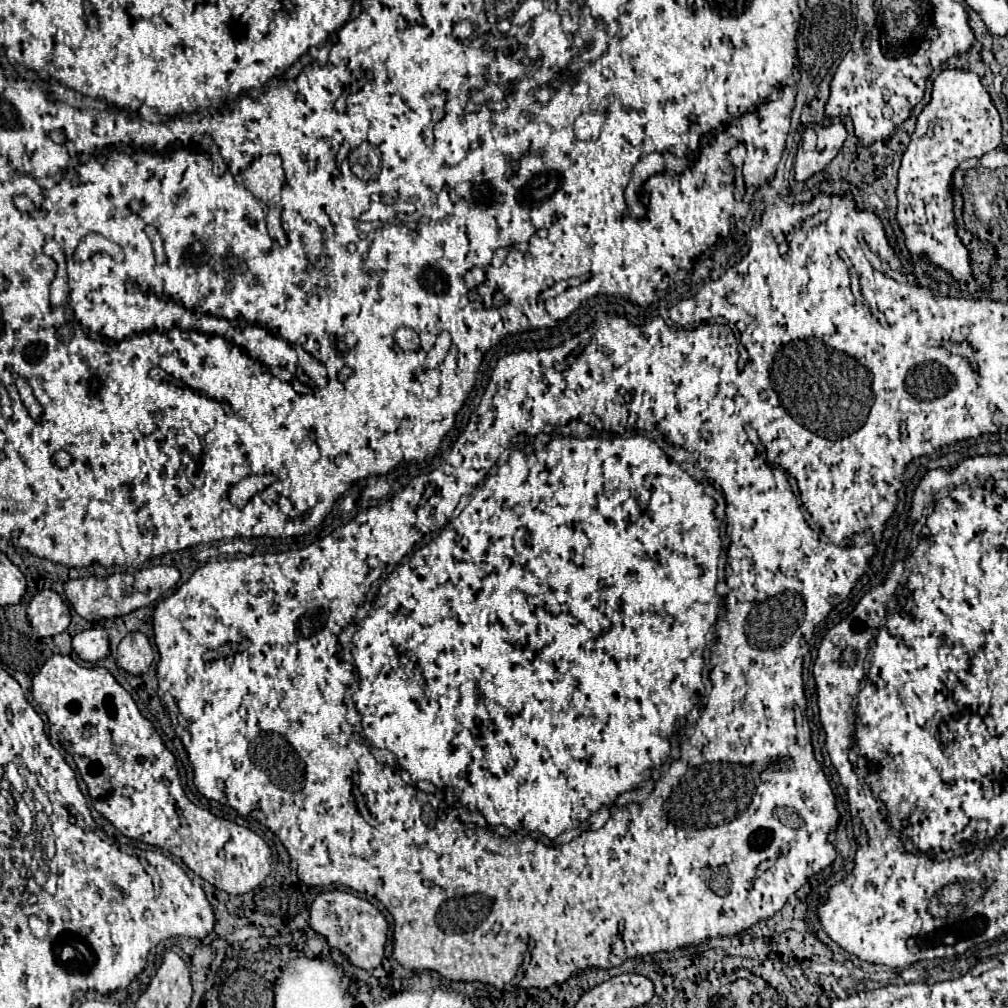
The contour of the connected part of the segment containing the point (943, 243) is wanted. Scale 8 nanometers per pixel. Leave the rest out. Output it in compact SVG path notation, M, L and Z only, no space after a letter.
M963 68L941 70L941 74L933 80L931 100L929 100L929 104L925 104L923 112L917 116L915 132L911 134L909 148L905 150L903 160L901 160L899 186L897 186L897 198L899 198L897 220L907 238L909 252L927 256L929 262L945 268L959 282L967 282L971 278L971 266L969 266L969 252L961 244L961 240L955 234L955 228L953 228L953 200L949 196L951 176L959 162L985 156L987 152L995 150L999 144L1001 144L1001 118L999 118L997 108L991 102L989 92L981 84L979 76L973 70L963 70Z

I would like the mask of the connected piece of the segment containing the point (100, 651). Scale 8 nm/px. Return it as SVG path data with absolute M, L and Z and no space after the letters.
M103 628L83 630L72 639L73 650L85 662L99 662L107 658L109 652L109 638Z

